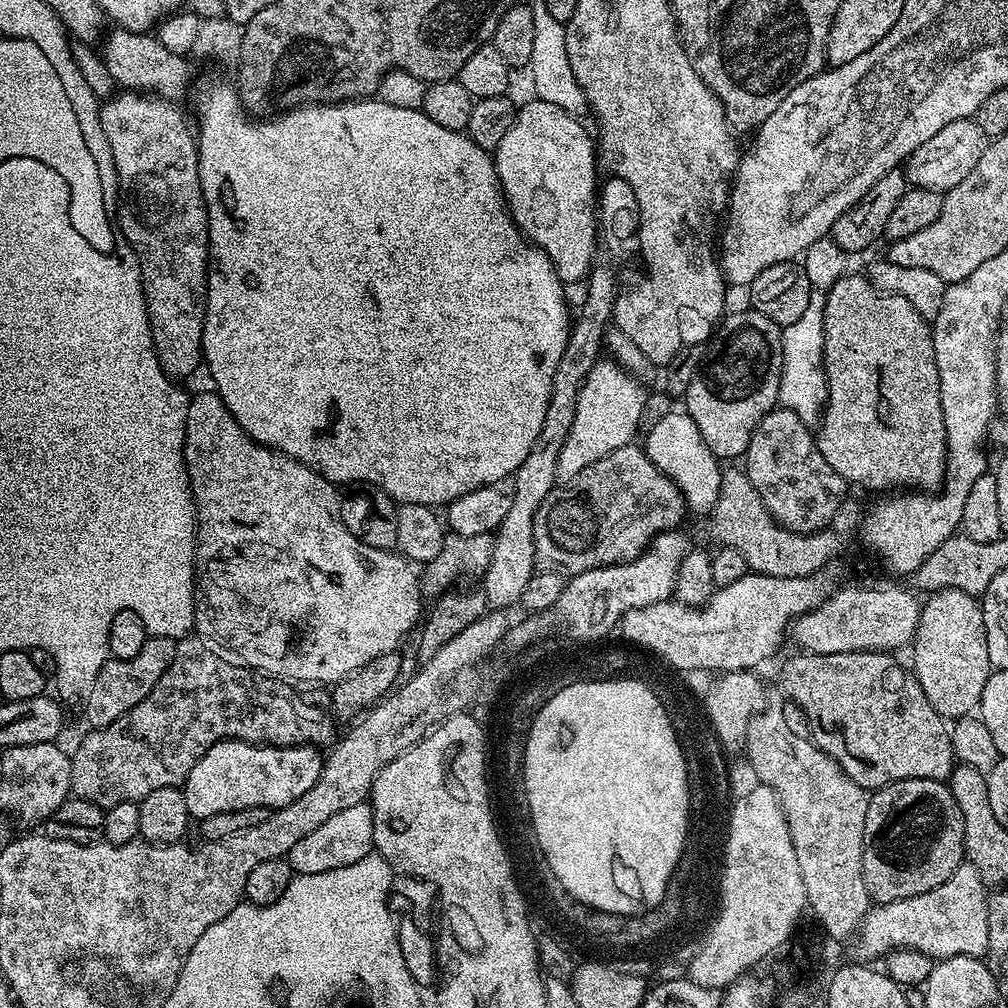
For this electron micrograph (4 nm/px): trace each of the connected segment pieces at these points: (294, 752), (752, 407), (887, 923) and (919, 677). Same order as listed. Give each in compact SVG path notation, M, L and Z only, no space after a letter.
M219 740L190 770L184 779L182 791L186 798L186 810L193 821L199 822L210 818L210 814L226 814L226 810L250 810L251 808L285 808L290 802L302 798L324 769L324 756L319 747L311 744L275 748L269 744L248 744L245 740Z
M755 310L748 312L732 312L721 319L710 343L707 345L708 356L703 357L702 370L697 371L696 377L684 391L683 407L690 418L694 418L694 426L698 426L698 434L702 434L702 442L710 446L717 461L732 460L743 457L750 446L750 438L762 422L765 414L777 407L780 399L780 371L784 369L782 354L782 338L784 333L781 325L774 323L766 314Z
M963 863L934 890L898 902L886 902L869 907L858 929L860 952L864 956L883 958L895 948L922 950L922 954L939 962L951 956L983 957L988 951L986 942L986 889L978 870Z
M953 588L933 592L927 599L920 609L916 637L910 645L911 671L938 715L945 718L969 715L979 705L982 686L986 686L994 671L986 650L984 609L977 597Z

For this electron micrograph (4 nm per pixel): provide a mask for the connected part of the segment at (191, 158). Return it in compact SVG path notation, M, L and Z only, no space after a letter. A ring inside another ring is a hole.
M120 90L110 100L100 104L100 125L106 134L106 142L112 151L112 161L116 167L116 182L118 185L118 203L116 206L116 221L120 224L122 234L128 239L128 245L136 252L140 260L140 274L144 277L144 297L148 303L148 317L152 327L152 337L156 346L156 353L160 358L160 365L164 367L169 377L188 376L196 367L201 367L202 330L204 329L204 310L208 295L208 274L210 271L210 257L208 255L208 207L204 204L204 195L200 185L200 171L198 170L198 140L188 129L188 120L176 109L177 105L163 96L138 92L135 90Z

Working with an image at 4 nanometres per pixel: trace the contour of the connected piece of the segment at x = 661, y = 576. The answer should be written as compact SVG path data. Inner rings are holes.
M680 530L659 532L636 559L622 564L603 564L600 568L571 577L556 605L549 612L524 618L524 628L517 628L515 634L509 634L512 640L527 640L529 644L535 644L549 632L559 630L572 642L600 642L598 640L611 628L613 631L619 625L620 617L630 610L669 599L676 591L678 566L690 551L690 543L682 533Z

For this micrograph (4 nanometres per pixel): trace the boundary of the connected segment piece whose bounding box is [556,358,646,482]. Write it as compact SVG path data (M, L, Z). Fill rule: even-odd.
M601 359L588 372L578 402L574 406L574 424L570 426L562 454L558 454L556 474L561 481L575 481L594 462L606 458L614 450L633 443L637 435L642 406L646 397L636 380L631 380L616 364Z

